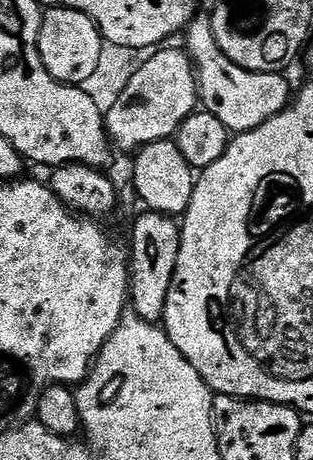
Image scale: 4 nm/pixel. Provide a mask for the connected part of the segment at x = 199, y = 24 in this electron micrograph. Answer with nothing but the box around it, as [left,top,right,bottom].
[184,16,292,136]

